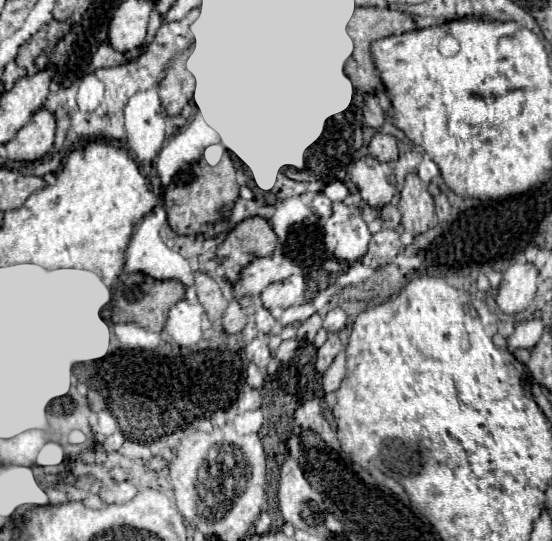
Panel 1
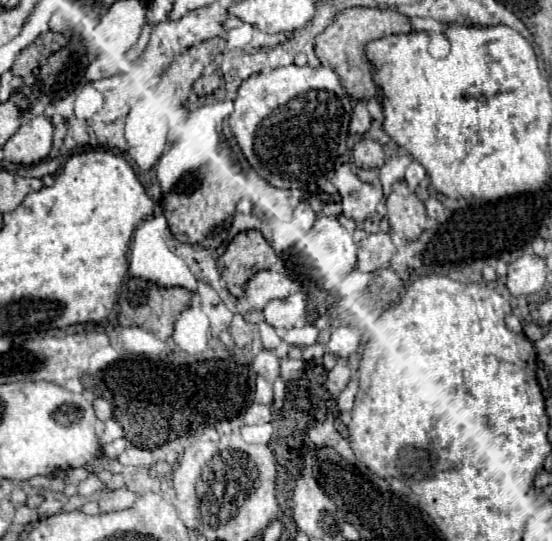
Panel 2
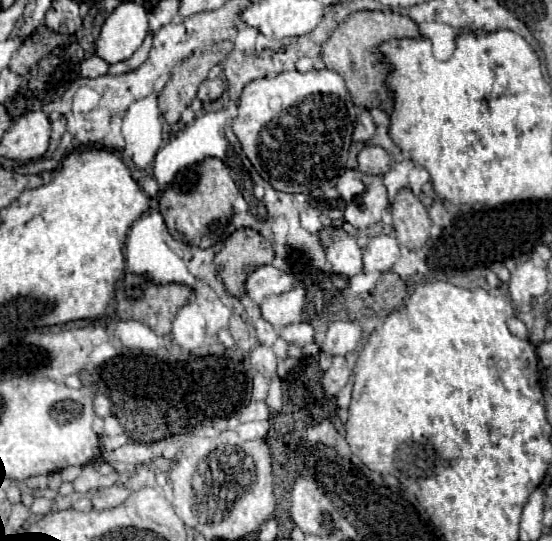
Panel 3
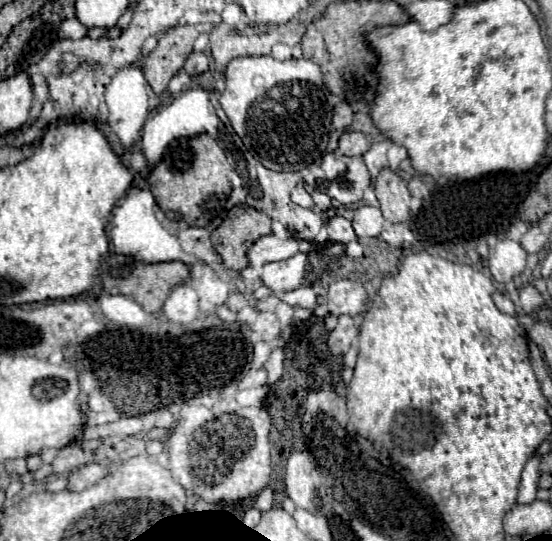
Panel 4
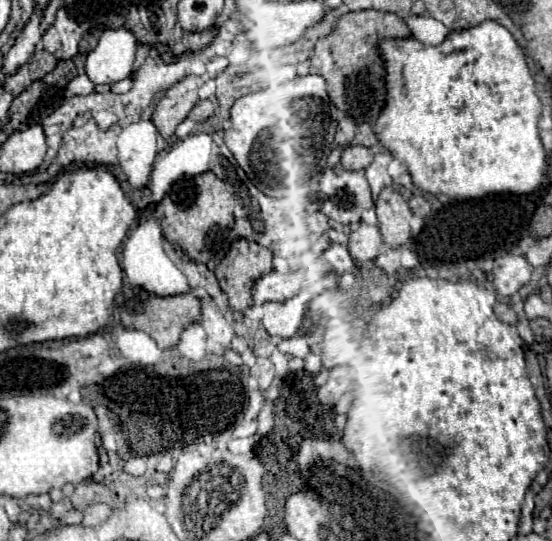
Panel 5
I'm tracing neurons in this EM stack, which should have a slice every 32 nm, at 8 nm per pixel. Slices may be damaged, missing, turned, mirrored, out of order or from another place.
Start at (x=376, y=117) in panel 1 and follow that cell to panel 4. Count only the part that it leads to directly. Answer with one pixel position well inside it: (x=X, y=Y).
(x=343, y=114)

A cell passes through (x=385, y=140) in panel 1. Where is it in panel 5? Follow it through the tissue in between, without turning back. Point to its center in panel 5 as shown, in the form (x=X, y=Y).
(x=354, y=158)

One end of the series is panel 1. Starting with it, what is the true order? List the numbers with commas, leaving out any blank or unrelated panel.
1, 2, 3, 4, 5

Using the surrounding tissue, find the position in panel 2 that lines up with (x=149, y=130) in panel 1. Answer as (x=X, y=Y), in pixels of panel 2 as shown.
(x=149, y=137)

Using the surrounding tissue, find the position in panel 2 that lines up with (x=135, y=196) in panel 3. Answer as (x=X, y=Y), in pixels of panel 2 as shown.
(x=139, y=200)

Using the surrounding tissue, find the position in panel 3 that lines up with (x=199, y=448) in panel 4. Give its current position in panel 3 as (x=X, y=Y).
(x=201, y=483)

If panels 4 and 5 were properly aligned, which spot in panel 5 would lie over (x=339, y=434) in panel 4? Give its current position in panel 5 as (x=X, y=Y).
(x=340, y=469)

